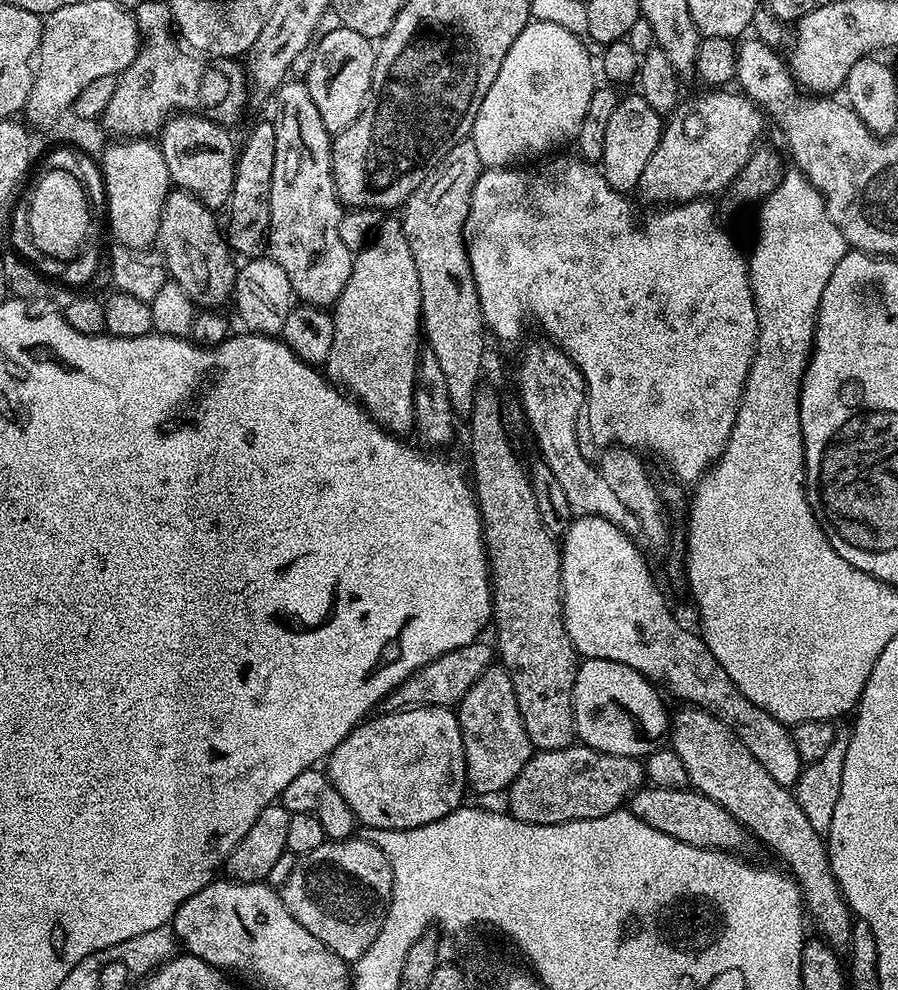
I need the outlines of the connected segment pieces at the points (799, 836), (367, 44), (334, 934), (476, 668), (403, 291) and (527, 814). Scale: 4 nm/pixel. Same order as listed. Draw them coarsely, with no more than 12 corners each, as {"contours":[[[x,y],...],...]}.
{"contours":[[[701,708],[670,720],[689,785],[784,859],[819,939],[854,913],[825,837],[731,728]],[[343,26],[310,52],[310,102],[328,133],[362,114],[377,45]],[[369,840],[325,842],[279,889],[344,961],[378,938],[392,867]],[[491,643],[424,664],[380,703],[384,712],[453,707],[493,665]],[[403,221],[355,253],[326,375],[413,431],[420,283]],[[576,742],[533,754],[506,808],[527,824],[621,811],[639,759]]]}

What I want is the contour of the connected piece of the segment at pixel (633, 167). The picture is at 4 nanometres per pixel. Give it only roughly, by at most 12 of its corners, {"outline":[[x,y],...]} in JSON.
{"outline":[[640,94],[610,116],[602,171],[631,193],[654,154],[662,116]]}

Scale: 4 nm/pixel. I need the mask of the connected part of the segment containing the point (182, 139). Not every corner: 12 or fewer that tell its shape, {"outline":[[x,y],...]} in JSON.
{"outline":[[205,116],[158,133],[168,179],[206,207],[234,190],[237,141]]}

